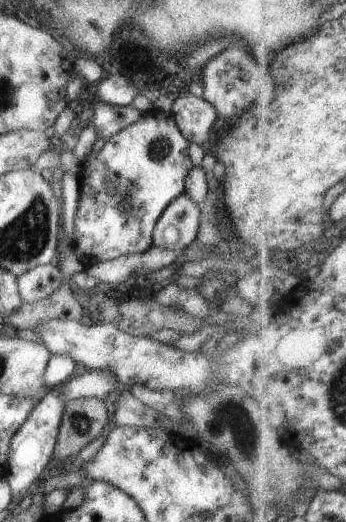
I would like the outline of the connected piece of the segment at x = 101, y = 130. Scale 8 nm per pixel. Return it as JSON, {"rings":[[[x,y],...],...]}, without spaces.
{"rings":[[[98,100],[93,105],[94,116],[91,124],[94,127],[96,139],[108,139],[108,137],[116,135],[124,127],[134,124],[134,121],[141,115],[136,109],[128,106],[118,107]]]}

